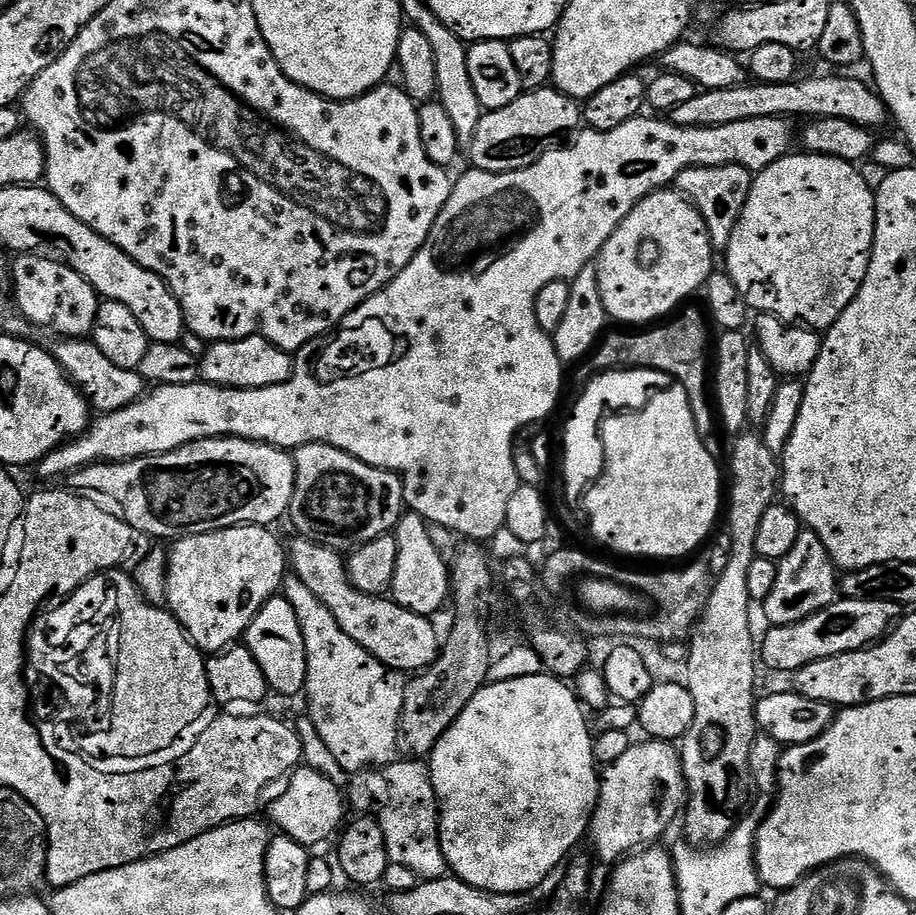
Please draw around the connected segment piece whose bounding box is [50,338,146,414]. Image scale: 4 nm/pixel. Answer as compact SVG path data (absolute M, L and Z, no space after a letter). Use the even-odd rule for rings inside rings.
M60 338L55 341L56 345L51 345L50 351L52 357L60 364L65 376L80 389L80 395L88 401L89 409L95 410L97 413L117 412L126 406L130 406L141 396L145 395L146 382L141 378L139 371L135 368L119 368L114 366L114 362L110 362L110 358L106 358L106 354L102 354L102 350L98 350L98 346L91 339L70 340Z

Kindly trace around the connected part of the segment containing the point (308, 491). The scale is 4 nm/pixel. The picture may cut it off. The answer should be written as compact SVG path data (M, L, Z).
M307 444L295 449L296 481L288 516L299 535L307 540L325 544L341 554L351 553L379 536L387 536L395 529L406 511L404 483L394 472L375 468L329 444Z

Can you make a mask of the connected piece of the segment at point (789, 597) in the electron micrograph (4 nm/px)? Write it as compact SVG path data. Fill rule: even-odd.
M802 530L790 554L778 561L776 569L778 578L774 582L774 590L770 590L768 597L762 601L769 625L802 622L802 618L810 618L810 614L830 606L838 598L838 569L818 534Z

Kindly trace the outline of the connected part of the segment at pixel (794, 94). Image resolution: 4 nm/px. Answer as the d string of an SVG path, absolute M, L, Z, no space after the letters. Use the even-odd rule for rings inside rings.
M832 74L836 76L812 76L809 80L797 78L791 84L762 84L759 82L745 82L734 86L730 90L697 91L694 98L674 106L670 114L672 123L691 128L705 128L706 126L730 126L730 122L746 122L746 118L770 118L783 116L785 118L846 118L846 122L854 122L863 128L879 130L884 123L889 123L888 107L875 87L863 84L860 80L851 80L848 74Z

